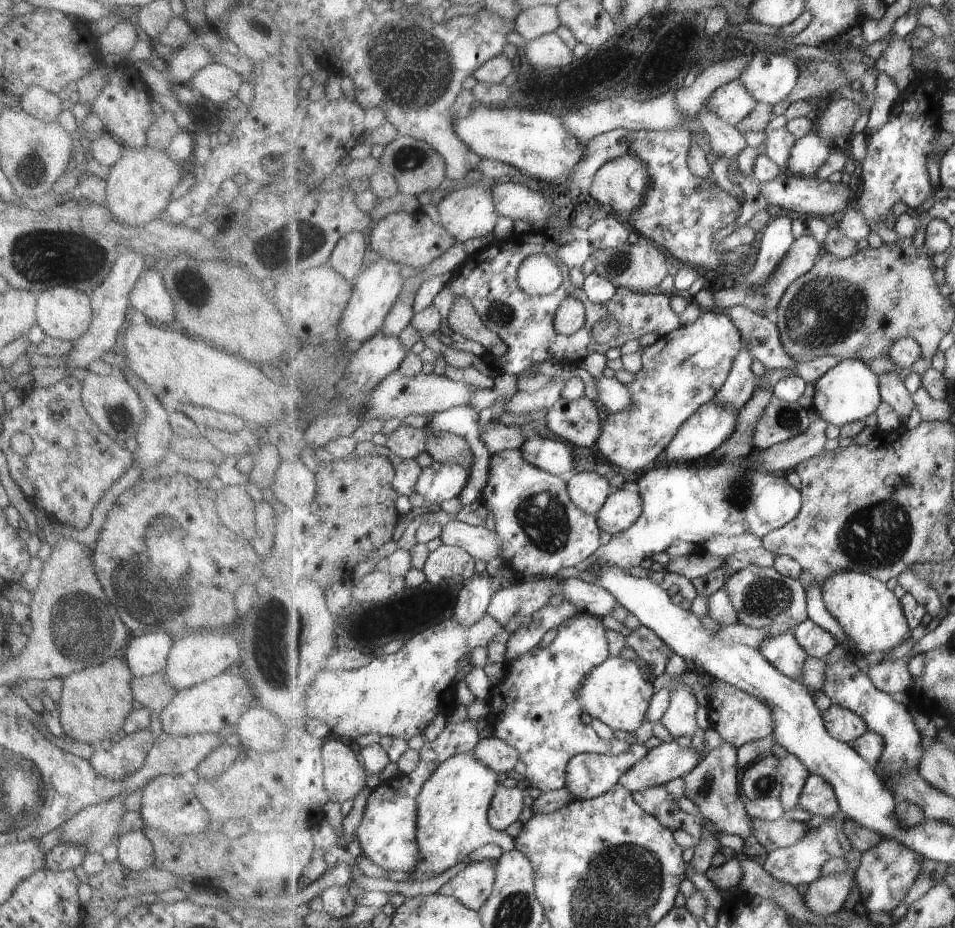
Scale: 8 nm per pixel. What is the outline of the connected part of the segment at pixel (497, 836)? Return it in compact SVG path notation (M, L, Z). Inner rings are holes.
M473 751L446 758L444 763L424 784L418 798L419 814L417 840L420 846L420 865L410 875L412 881L431 880L449 868L467 861L485 844L495 844L503 852L516 848L516 840L505 831L498 831L488 821L488 810L501 782L497 771L485 766Z

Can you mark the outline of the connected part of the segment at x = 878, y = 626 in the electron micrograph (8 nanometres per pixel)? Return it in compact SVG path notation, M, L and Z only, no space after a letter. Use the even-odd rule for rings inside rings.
M837 571L829 575L822 586L824 601L832 617L863 656L873 652L887 652L907 638L910 624L903 606L893 590L870 574L857 571Z

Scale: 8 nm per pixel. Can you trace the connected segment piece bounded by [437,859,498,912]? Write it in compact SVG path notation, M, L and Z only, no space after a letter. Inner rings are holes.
M493 859L470 862L462 871L452 876L437 891L457 898L470 909L479 912L488 901L496 884L496 862Z

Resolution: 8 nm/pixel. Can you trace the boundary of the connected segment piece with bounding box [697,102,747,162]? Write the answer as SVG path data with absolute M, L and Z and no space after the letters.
M708 102L698 112L697 118L710 137L711 155L733 162L747 148L745 135L736 126L727 124L708 106Z

